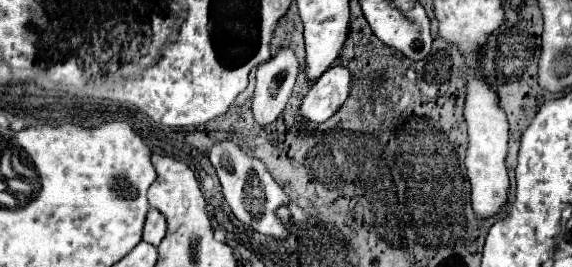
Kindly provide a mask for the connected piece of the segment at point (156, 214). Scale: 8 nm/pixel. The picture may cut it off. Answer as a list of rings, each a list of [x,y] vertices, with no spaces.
[[[149,208],[147,220],[145,220],[145,228],[143,228],[143,240],[157,246],[165,236],[165,218],[159,210]]]

